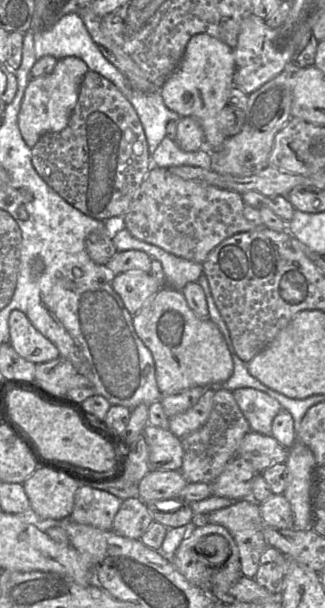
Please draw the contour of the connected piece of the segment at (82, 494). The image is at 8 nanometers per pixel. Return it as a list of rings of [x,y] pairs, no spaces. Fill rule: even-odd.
[[[79,485],[70,519],[101,530],[111,530],[114,516],[122,500],[115,495],[89,486]]]

